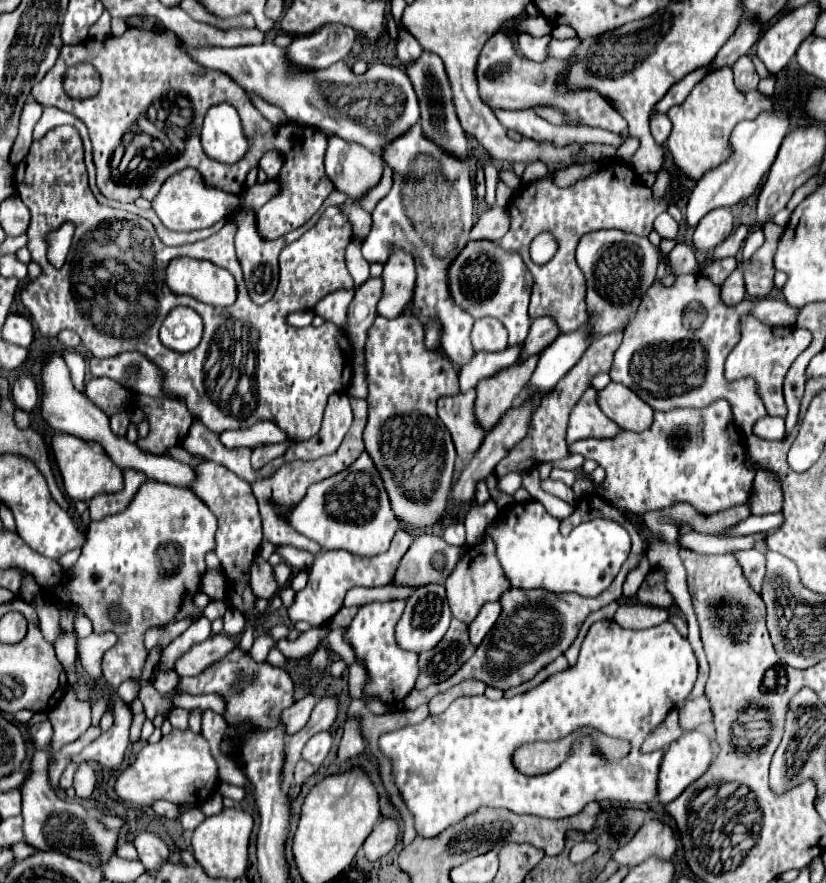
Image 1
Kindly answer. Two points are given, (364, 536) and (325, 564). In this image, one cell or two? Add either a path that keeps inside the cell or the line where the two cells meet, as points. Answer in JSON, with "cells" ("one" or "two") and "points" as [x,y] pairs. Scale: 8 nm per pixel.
{"cells":"two","points":[[323,550],[344,550],[359,558],[377,557],[389,549],[390,543],[400,527]]}

